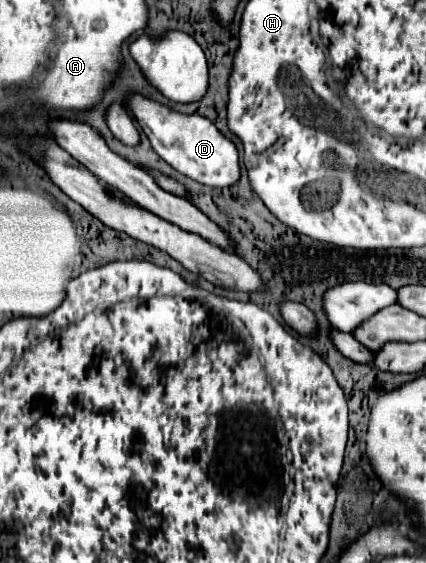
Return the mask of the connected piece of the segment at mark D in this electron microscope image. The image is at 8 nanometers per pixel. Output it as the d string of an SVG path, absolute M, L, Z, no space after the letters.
M139 93L127 95L127 109L149 137L155 153L185 177L219 189L231 187L239 181L241 177L239 151L235 143L229 137L225 137L207 117L201 117L197 113L183 115L171 111L169 107L151 101Z

